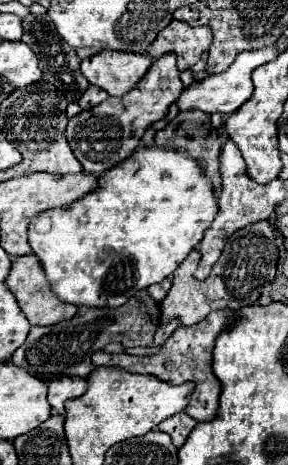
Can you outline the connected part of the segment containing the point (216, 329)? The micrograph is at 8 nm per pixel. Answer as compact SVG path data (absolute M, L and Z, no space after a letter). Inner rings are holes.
M217 310L211 312L205 320L201 320L195 326L183 326L173 332L173 336L161 346L157 354L151 356L129 356L129 354L107 354L107 352L95 352L93 364L95 366L109 366L109 368L123 368L127 372L137 374L153 374L155 378L169 382L169 384L181 384L181 382L195 382L195 392L191 394L191 406L185 408L185 412L199 420L209 422L215 418L219 408L219 394L221 384L211 372L211 358L213 358L213 344L219 336L221 328L227 328L233 320L233 310Z

